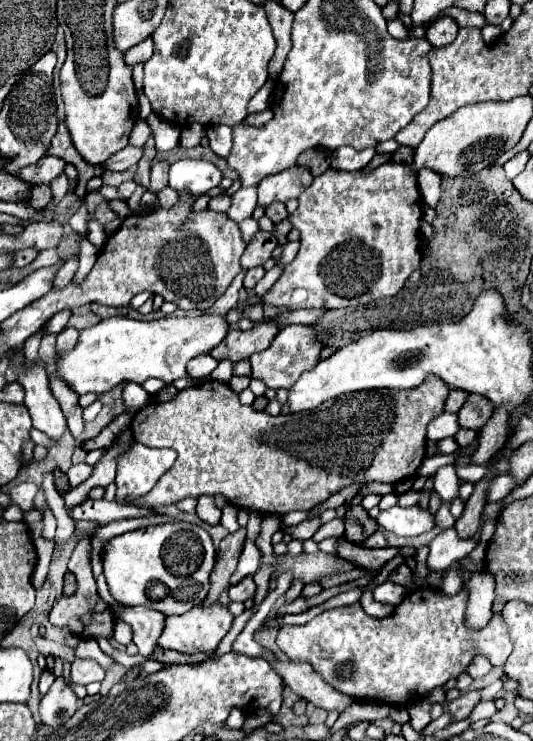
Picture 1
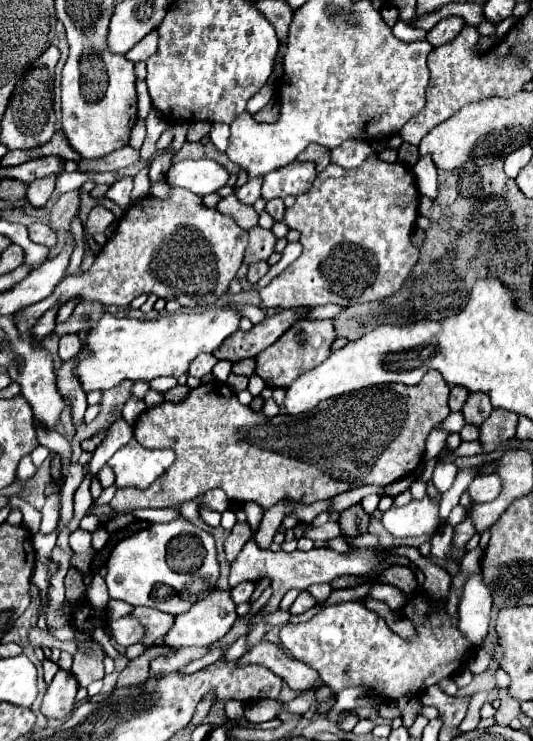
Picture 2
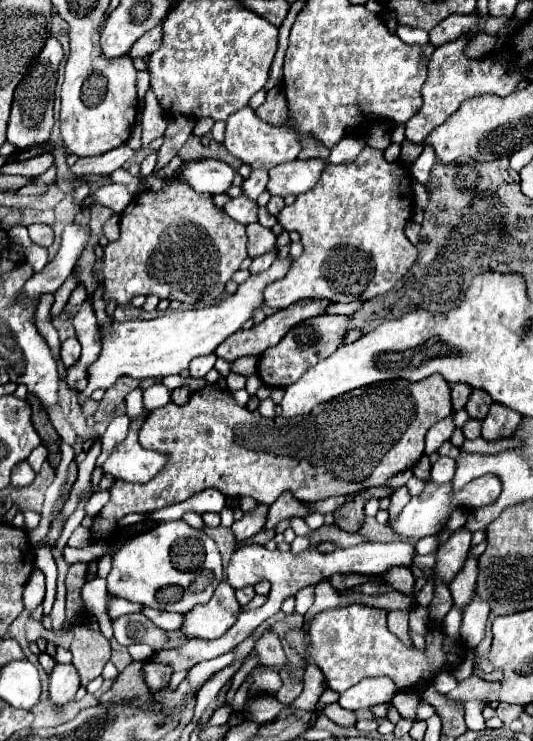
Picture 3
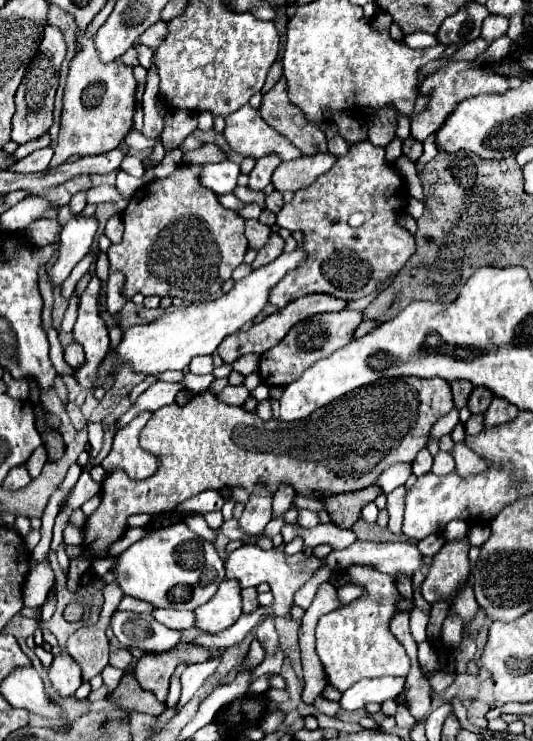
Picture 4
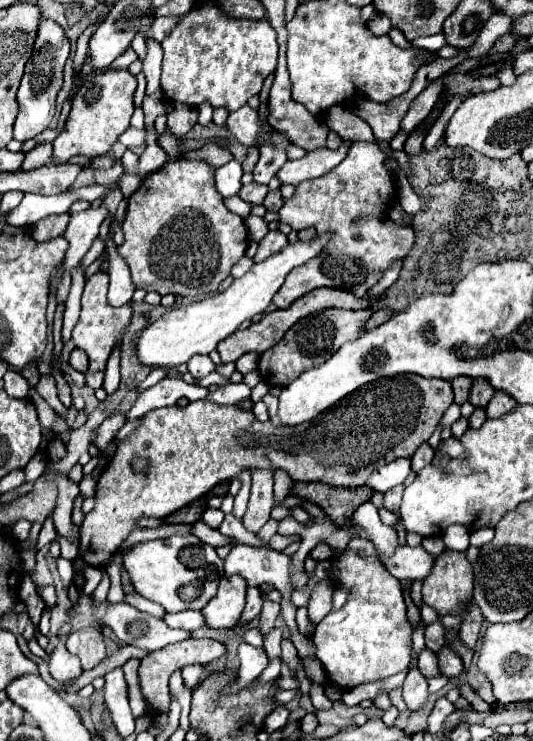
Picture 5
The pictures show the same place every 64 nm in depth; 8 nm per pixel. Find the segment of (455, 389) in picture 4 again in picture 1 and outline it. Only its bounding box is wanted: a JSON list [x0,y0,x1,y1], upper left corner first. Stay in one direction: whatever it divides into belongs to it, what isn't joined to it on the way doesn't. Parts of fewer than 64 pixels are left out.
[444,390,468,412]

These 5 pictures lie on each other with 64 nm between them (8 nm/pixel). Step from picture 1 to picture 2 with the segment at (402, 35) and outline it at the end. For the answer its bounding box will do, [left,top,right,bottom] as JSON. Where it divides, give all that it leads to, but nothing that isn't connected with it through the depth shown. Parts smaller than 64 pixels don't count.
[392,22,426,42]

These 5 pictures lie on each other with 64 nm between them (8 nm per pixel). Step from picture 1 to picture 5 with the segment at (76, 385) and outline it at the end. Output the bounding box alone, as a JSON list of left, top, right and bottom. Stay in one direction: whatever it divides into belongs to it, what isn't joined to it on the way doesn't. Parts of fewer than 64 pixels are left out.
[136,232,330,368]

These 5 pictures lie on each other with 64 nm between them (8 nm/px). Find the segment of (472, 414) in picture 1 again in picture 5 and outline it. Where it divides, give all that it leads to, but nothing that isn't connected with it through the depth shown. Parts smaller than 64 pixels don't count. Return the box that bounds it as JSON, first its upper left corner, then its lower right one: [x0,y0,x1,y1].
[470,378,494,408]

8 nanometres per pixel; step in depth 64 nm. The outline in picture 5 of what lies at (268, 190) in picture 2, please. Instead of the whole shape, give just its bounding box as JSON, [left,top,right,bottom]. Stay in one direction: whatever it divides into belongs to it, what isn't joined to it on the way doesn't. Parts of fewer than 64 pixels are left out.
[278,140,352,186]

